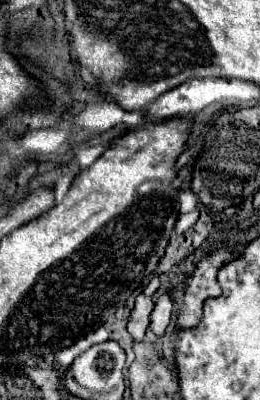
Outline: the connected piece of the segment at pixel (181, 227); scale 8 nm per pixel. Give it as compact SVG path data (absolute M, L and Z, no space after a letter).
M197 207L189 213L179 215L174 228L175 233L179 235L183 234L183 232L186 232L189 228L191 228L198 219L199 209Z

